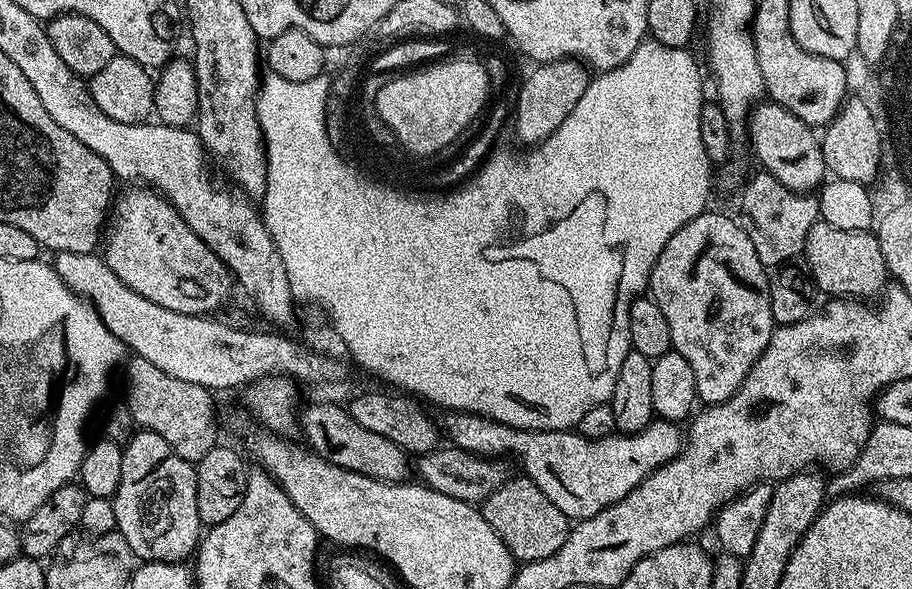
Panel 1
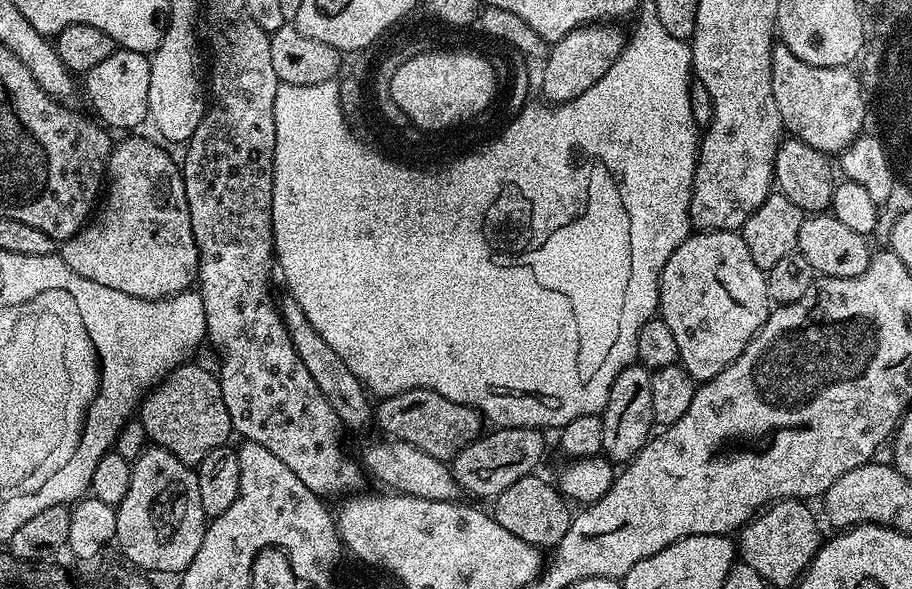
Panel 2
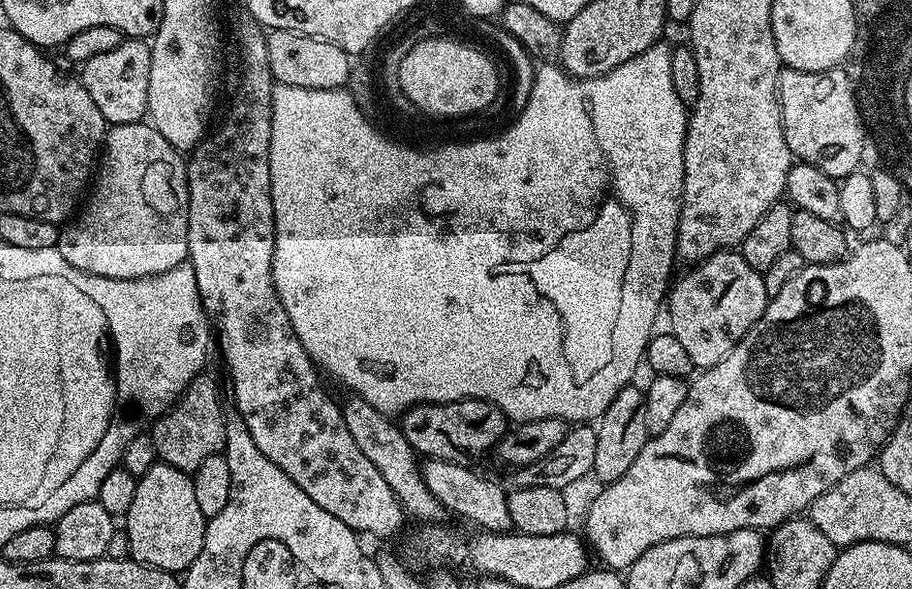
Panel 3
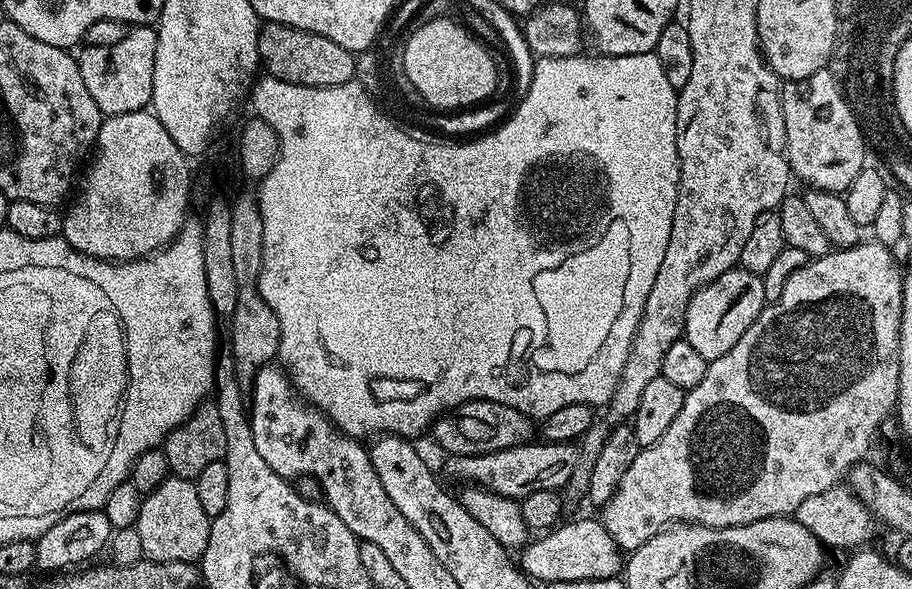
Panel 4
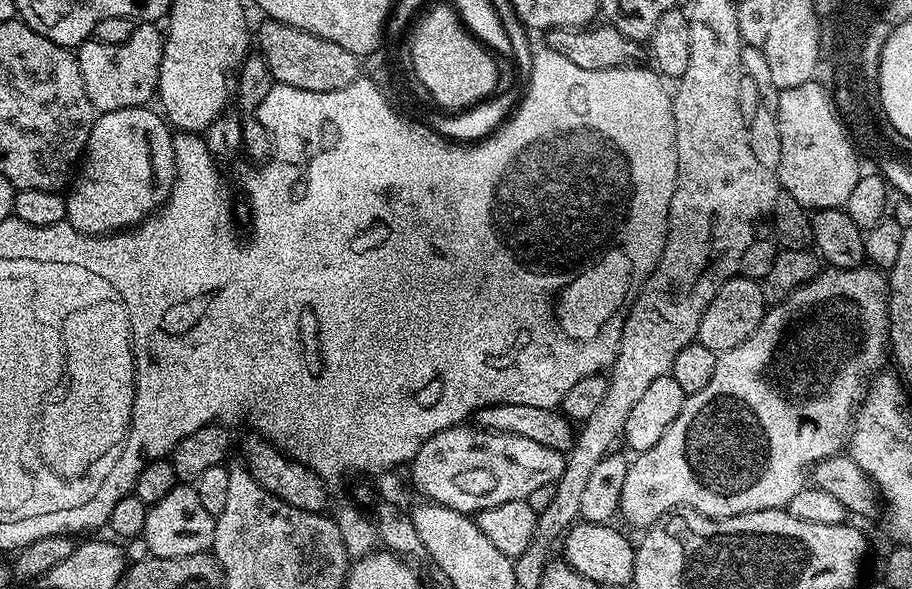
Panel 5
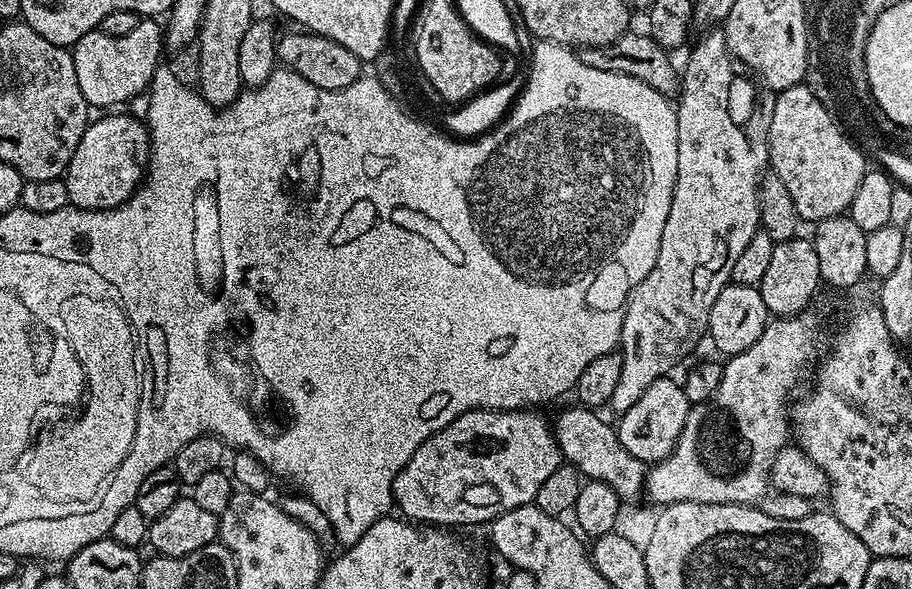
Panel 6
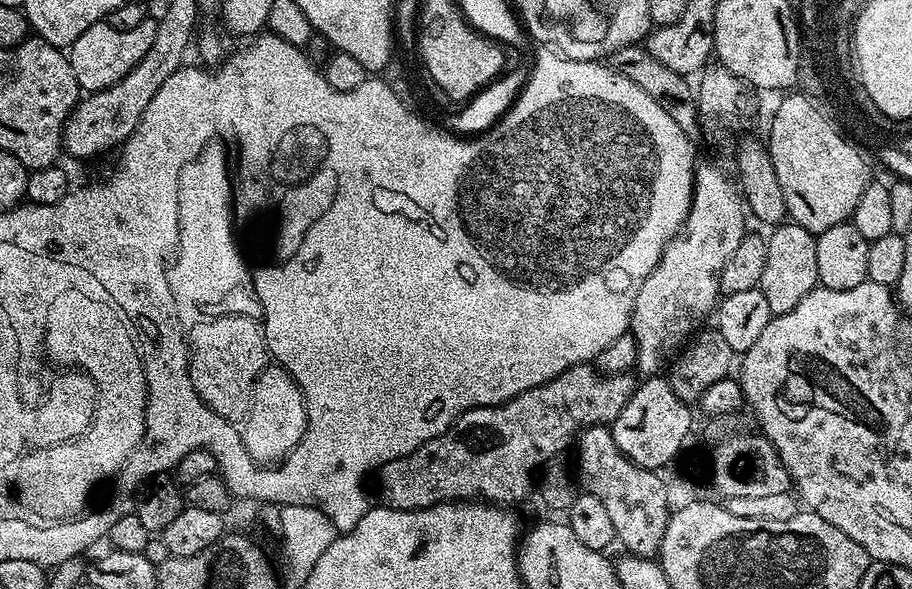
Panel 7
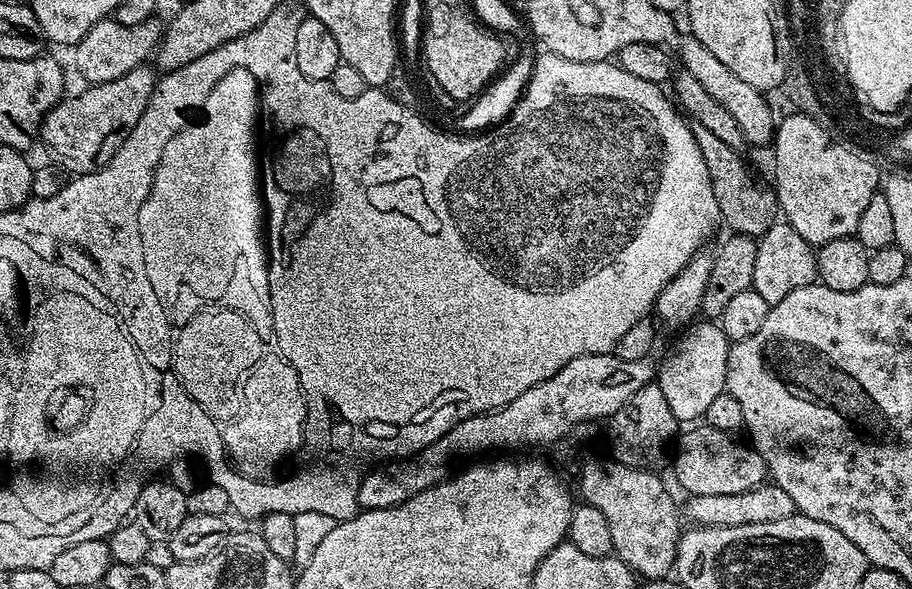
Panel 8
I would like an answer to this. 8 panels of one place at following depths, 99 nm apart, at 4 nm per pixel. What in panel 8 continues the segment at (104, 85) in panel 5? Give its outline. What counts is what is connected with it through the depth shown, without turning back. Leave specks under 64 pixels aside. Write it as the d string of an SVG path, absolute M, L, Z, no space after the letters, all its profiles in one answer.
M159 15L151 16L139 26L122 26L115 18L100 20L90 30L86 30L84 37L74 46L76 52L76 68L80 76L89 85L101 84L102 82L114 82L114 78L122 78L130 70L141 67L144 60L153 55L156 45L160 43L165 21Z

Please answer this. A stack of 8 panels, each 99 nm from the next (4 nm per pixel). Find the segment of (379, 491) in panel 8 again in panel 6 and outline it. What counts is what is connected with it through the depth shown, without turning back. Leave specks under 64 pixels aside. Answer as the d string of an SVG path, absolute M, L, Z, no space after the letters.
M473 408L438 434L426 438L392 483L392 498L398 512L400 508L399 515L420 526L487 525L506 510L533 503L542 482L562 463L553 425L549 421L547 424L536 412L539 411L526 408Z

